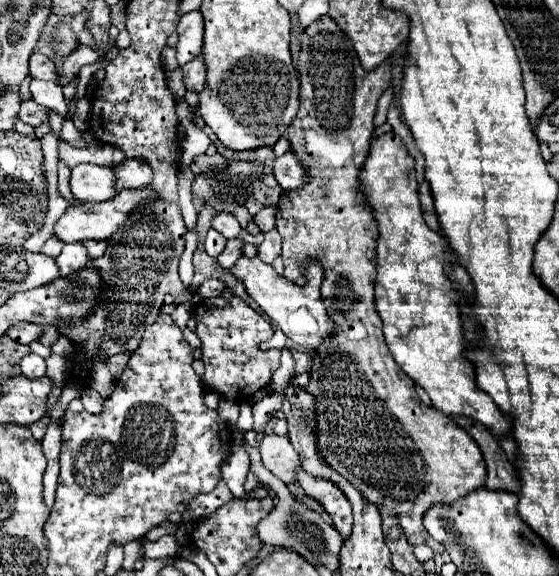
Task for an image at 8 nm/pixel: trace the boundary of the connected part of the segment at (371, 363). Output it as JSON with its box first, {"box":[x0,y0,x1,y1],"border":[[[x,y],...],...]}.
{"box":[277,16,487,554],"border":[[[323,16],[301,34],[297,72],[301,80],[299,112],[287,128],[287,138],[291,150],[311,178],[301,188],[281,194],[277,204],[277,230],[283,238],[281,256],[285,262],[283,276],[287,280],[305,286],[307,278],[303,274],[303,262],[313,258],[323,266],[321,298],[325,300],[327,314],[335,324],[333,336],[327,336],[325,342],[313,352],[313,364],[309,370],[311,378],[303,388],[315,398],[315,444],[323,462],[347,478],[365,500],[377,506],[383,504],[397,514],[399,526],[411,546],[425,544],[434,553],[441,554],[445,550],[443,545],[433,540],[423,528],[423,512],[433,502],[455,502],[457,498],[467,496],[467,492],[481,488],[487,470],[483,468],[483,454],[479,452],[475,440],[471,440],[463,428],[455,426],[449,416],[425,406],[419,400],[415,382],[395,364],[383,338],[383,324],[375,312],[373,280],[377,224],[369,206],[363,204],[357,174],[369,152],[377,100],[387,90],[391,80],[391,62],[385,60],[375,70],[363,70],[351,40],[341,32],[331,16]]]}

